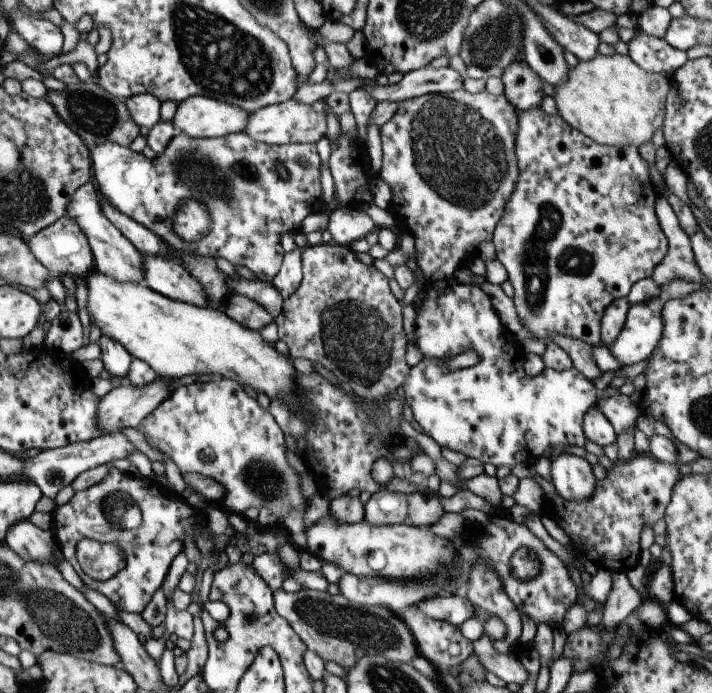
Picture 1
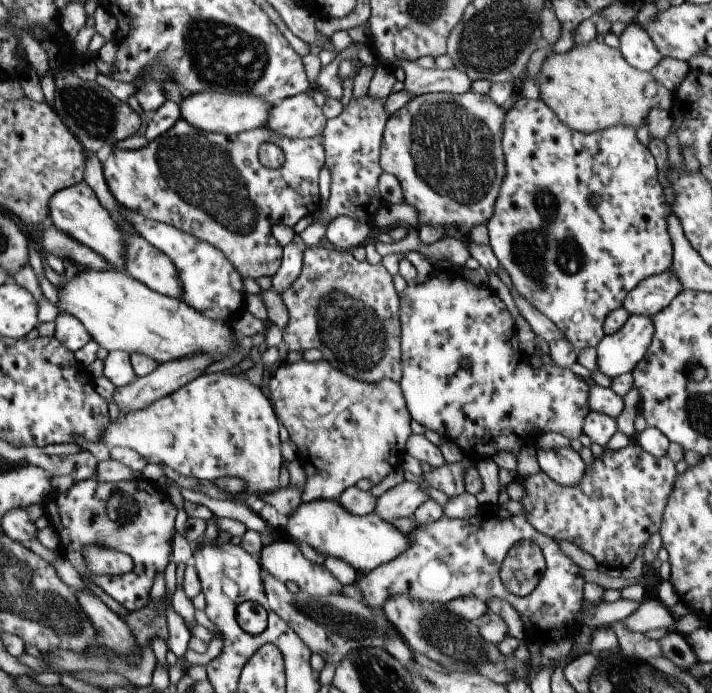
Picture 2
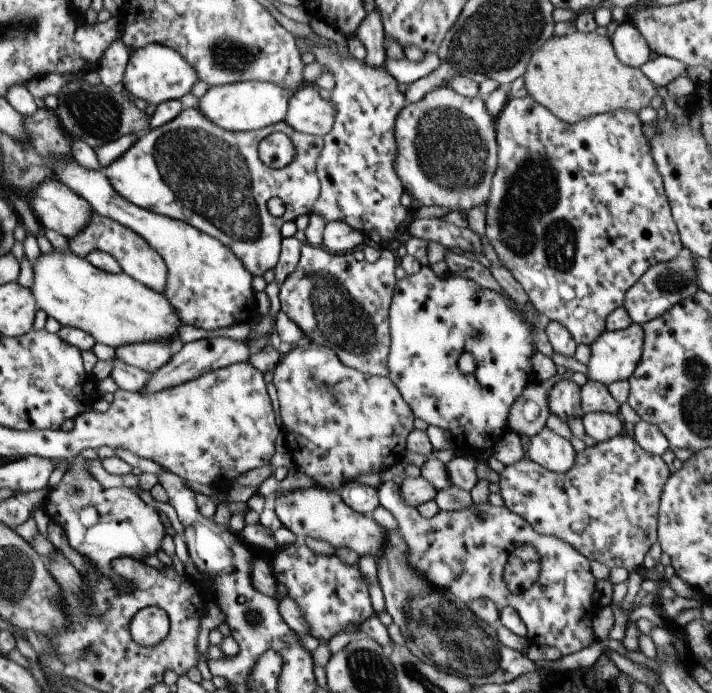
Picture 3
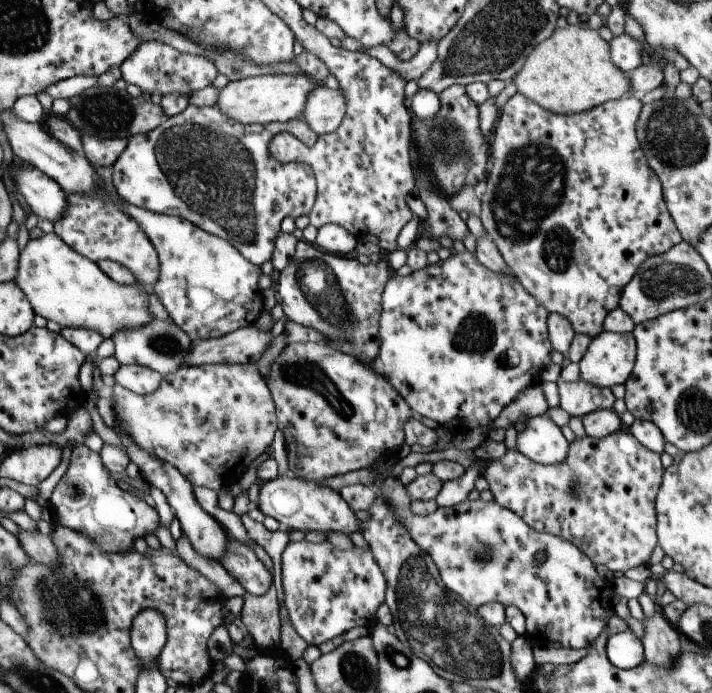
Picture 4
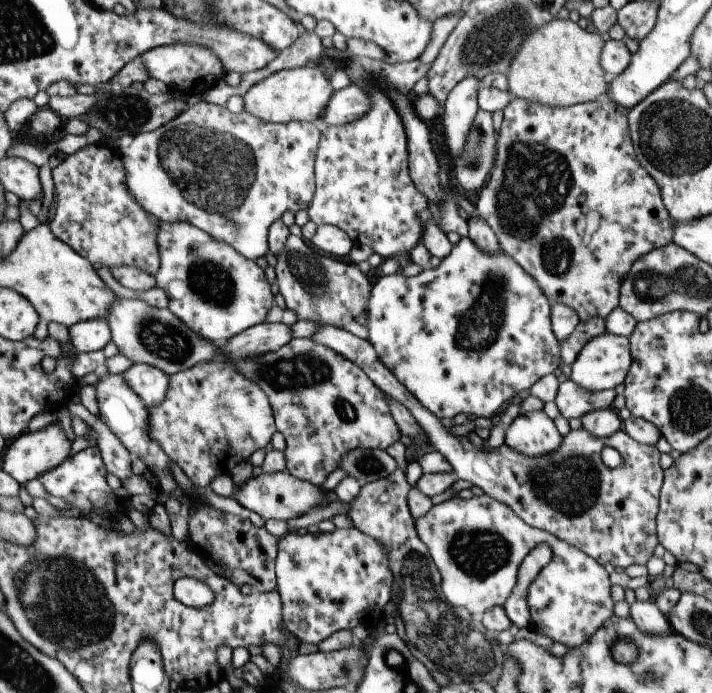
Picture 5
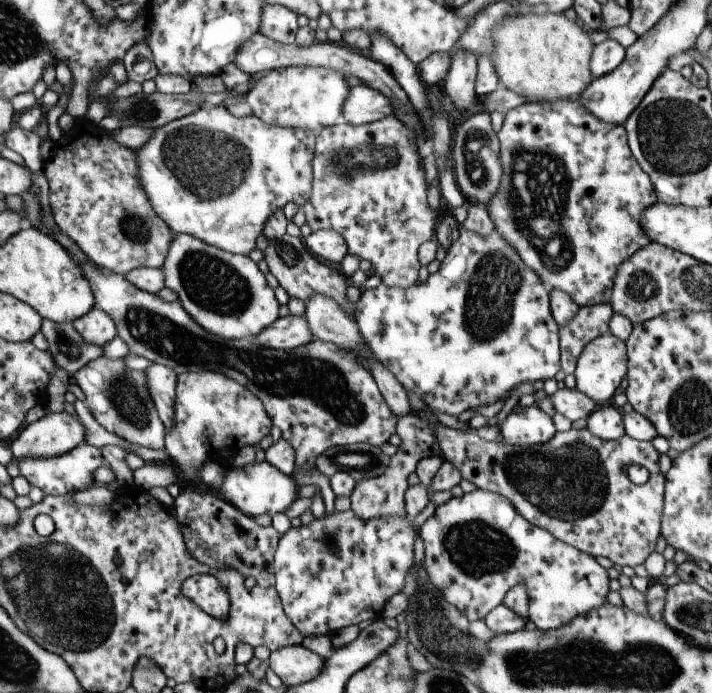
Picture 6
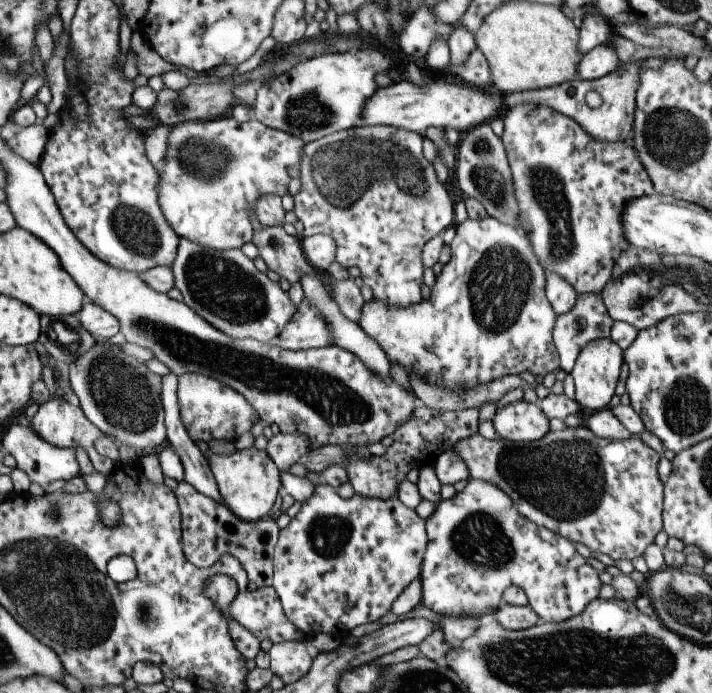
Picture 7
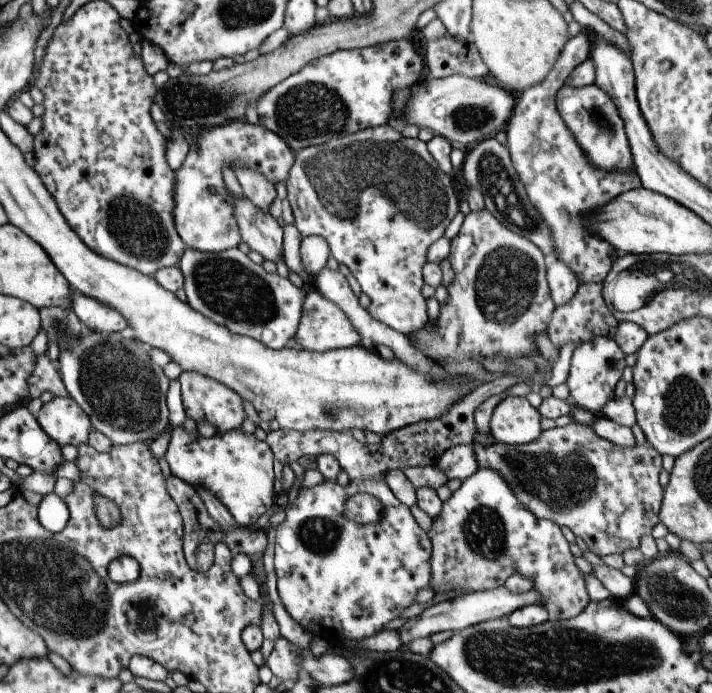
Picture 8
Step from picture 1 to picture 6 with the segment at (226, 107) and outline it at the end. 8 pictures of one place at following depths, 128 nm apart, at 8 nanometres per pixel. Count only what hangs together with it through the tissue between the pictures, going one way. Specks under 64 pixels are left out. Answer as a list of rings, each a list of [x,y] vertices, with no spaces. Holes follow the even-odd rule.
[[[299,65],[281,67],[262,75],[261,80],[249,86],[244,94],[251,114],[269,126],[285,128],[303,128],[311,130],[316,137],[323,128],[343,124],[341,104],[350,87],[345,75],[329,68]]]

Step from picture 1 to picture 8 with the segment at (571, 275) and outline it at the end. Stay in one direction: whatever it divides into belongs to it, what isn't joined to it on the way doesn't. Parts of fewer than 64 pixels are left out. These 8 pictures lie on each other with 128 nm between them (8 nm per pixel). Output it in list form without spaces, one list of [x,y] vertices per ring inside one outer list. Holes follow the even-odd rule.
[[[581,30],[567,39],[551,72],[539,84],[533,84],[516,95],[514,108],[504,127],[506,148],[525,196],[549,228],[553,240],[552,258],[567,264],[579,284],[601,284],[611,268],[610,256],[614,251],[611,244],[595,236],[583,220],[609,200],[615,200],[615,196],[640,187],[634,168],[627,172],[603,172],[593,168],[555,108],[555,92],[564,84],[571,70],[591,52],[591,35],[589,31]]]

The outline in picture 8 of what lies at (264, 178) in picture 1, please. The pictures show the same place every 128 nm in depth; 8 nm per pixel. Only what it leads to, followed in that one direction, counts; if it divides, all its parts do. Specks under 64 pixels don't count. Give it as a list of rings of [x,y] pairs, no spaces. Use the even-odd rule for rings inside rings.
[[[241,119],[203,128],[191,133],[191,137],[194,143],[187,150],[181,166],[174,171],[171,212],[175,230],[186,248],[211,253],[235,248],[242,240],[233,216],[231,193],[223,184],[222,170],[231,168],[231,164],[243,164],[259,172],[273,186],[284,184],[293,164],[294,153],[275,132]]]

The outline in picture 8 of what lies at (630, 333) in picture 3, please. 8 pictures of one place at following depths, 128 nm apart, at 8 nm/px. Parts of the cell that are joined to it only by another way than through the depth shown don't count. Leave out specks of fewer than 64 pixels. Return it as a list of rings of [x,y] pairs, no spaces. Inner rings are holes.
[[[595,337],[577,345],[570,358],[568,375],[564,381],[574,405],[592,412],[595,416],[614,396],[613,388],[625,370],[624,354],[612,338]]]

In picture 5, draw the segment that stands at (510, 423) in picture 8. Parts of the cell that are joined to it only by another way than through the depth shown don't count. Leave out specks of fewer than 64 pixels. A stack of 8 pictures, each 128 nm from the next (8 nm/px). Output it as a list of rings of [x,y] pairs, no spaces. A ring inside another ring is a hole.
[[[542,409],[518,414],[504,429],[504,443],[529,458],[555,452],[561,444],[561,437]]]

